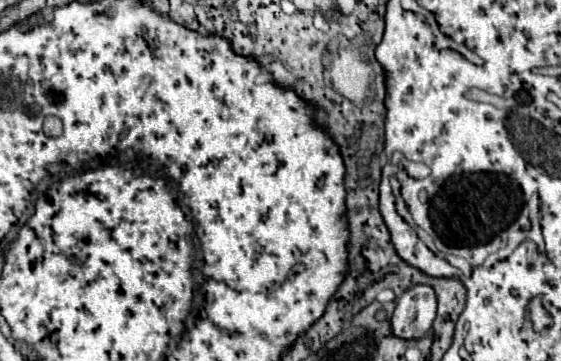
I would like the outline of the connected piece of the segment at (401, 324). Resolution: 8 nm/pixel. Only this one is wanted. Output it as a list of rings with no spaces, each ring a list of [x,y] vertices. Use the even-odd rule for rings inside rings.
[[[416,284],[396,302],[392,332],[402,338],[422,338],[436,318],[436,292],[432,286]]]

